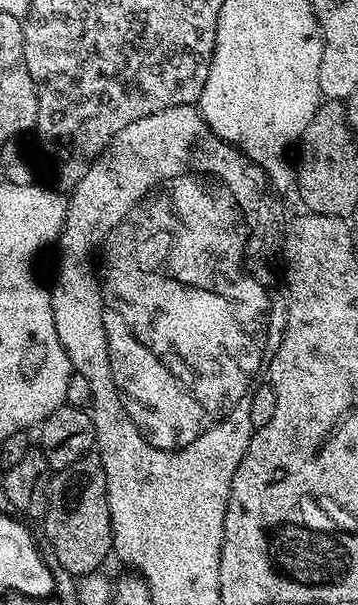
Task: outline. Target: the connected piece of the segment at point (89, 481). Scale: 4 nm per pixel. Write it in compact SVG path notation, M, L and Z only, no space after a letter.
M91 454L72 462L72 466L57 469L50 478L48 494L48 510L44 517L46 524L46 540L49 551L60 558L60 566L75 576L87 576L90 572L99 571L106 559L111 559L114 539L112 538L112 522L108 510L108 494L106 493L106 475L104 466L97 455Z

